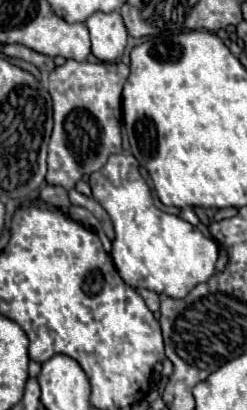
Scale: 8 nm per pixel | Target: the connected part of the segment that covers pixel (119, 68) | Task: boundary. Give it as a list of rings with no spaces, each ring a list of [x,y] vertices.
[[[68,59],[62,67],[56,67],[50,73],[50,95],[54,103],[54,131],[48,145],[48,175],[46,181],[50,185],[62,185],[64,189],[72,189],[82,175],[90,175],[102,169],[110,155],[122,151],[122,135],[120,135],[120,119],[122,119],[122,87],[128,79],[128,67],[124,63],[108,65],[108,63],[78,63]]]

